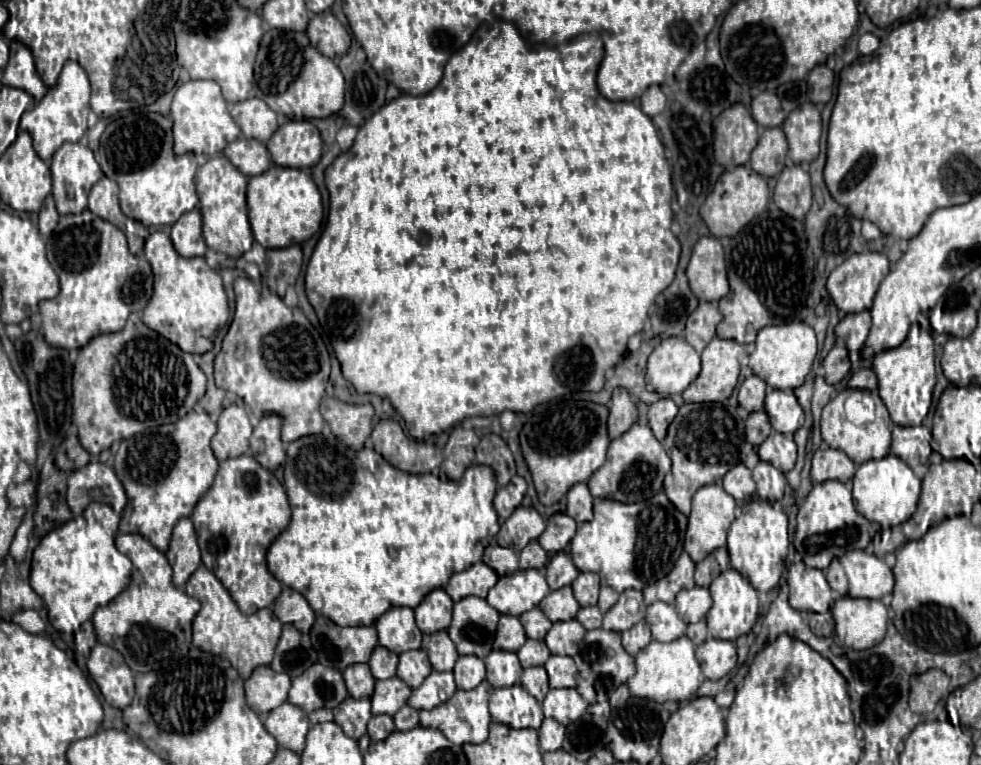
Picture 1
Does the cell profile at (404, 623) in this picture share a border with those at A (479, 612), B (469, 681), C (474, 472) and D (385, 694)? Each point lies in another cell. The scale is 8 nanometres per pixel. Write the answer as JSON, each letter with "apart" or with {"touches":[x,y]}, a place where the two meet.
{"A":"apart","B":"apart","C":{"touches":[391,608]},"D":"apart"}

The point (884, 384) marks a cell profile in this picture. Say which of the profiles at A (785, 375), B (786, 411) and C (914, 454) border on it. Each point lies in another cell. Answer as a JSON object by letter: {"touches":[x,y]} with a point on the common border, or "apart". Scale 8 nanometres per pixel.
{"A":"apart","B":"apart","C":{"touches":[906,425]}}

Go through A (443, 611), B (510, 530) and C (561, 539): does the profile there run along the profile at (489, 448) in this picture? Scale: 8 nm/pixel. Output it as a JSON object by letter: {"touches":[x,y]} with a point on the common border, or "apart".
{"A":"apart","B":"apart","C":"apart"}

